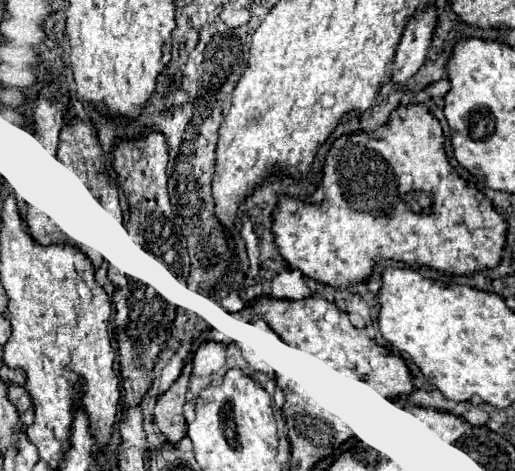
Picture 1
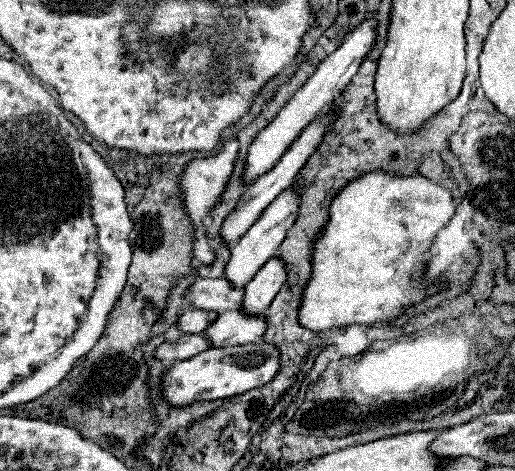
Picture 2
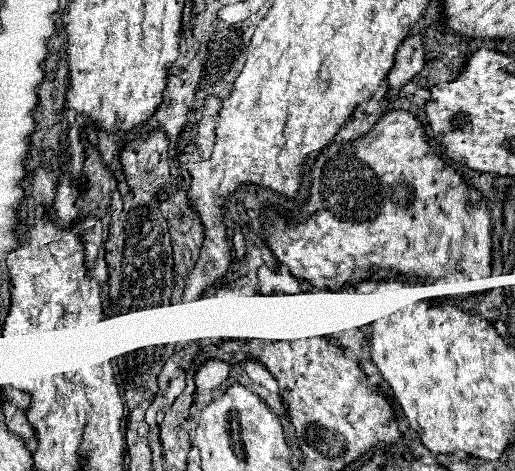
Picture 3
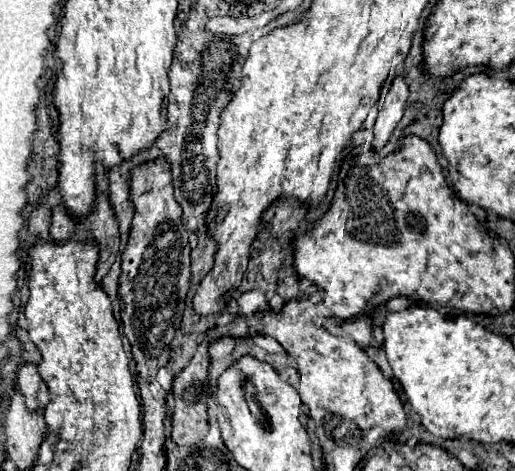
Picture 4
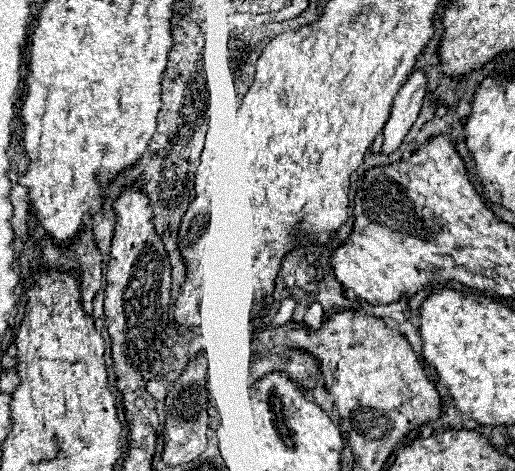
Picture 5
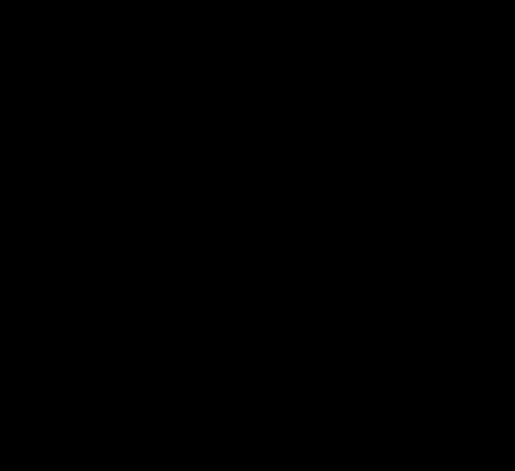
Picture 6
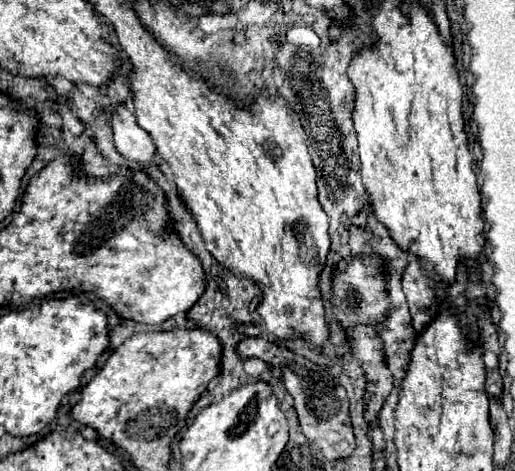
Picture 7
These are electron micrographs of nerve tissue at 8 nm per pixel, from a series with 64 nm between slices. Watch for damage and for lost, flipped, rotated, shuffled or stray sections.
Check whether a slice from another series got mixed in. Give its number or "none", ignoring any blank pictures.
2

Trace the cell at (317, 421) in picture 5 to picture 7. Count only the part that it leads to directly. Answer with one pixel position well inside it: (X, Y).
(236, 441)

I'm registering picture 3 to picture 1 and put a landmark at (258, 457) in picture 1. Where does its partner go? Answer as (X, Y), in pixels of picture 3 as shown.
(261, 464)

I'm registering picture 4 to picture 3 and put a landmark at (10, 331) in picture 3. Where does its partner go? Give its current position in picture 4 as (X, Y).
(28, 324)

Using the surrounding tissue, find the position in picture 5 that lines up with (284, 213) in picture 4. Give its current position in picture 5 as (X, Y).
(302, 225)

